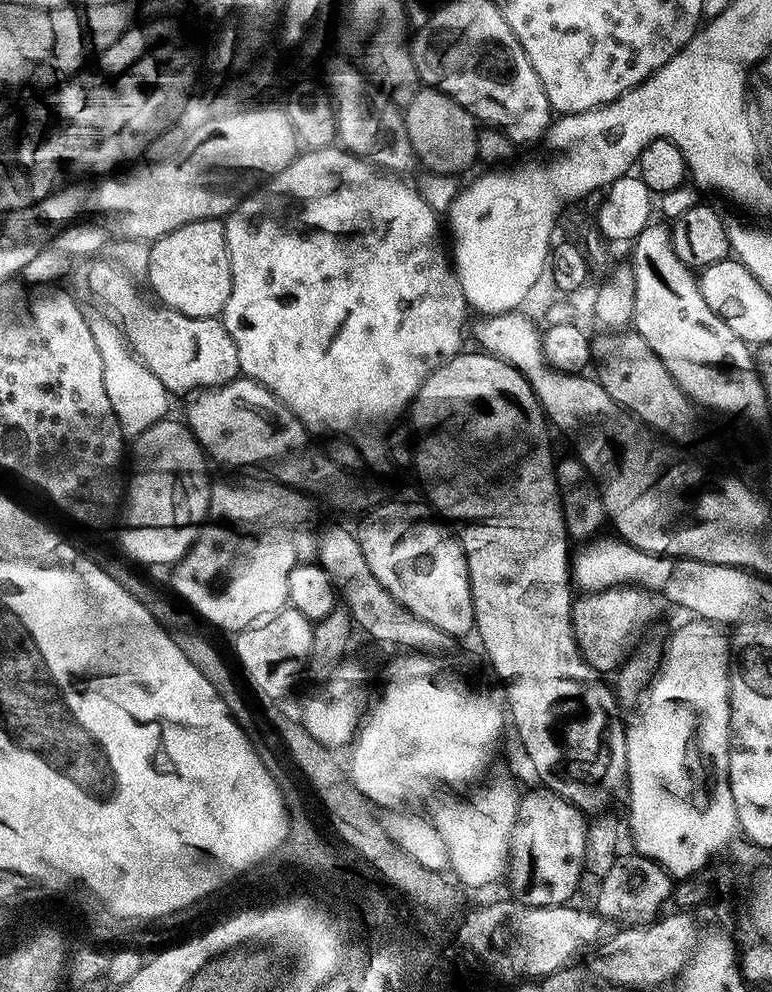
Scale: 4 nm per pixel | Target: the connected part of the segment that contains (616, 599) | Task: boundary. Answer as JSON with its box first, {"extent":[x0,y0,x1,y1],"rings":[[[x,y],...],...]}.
{"extent":[572,586,656,674],"rings":[[[621,586],[601,592],[586,592],[572,601],[572,637],[584,653],[584,661],[601,674],[612,674],[633,651],[636,636],[656,614],[653,593],[642,587]]]}

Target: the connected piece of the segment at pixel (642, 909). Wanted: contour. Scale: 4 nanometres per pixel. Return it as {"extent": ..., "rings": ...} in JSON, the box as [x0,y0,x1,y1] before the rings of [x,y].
{"extent":[597,852,674,926],"rings":[[[635,852],[617,855],[614,865],[606,874],[598,889],[597,913],[605,919],[614,919],[618,924],[645,926],[651,924],[660,915],[660,905],[671,899],[674,892],[674,880],[660,864]]]}

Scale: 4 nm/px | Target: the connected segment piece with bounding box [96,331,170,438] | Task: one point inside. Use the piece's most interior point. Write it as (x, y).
(139, 400)

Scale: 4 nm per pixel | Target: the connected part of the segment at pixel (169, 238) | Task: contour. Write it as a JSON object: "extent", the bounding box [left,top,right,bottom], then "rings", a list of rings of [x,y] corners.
{"extent":[146,219,232,318],"rings":[[[223,219],[190,222],[150,245],[146,277],[159,303],[190,318],[216,318],[223,313],[232,286]]]}

